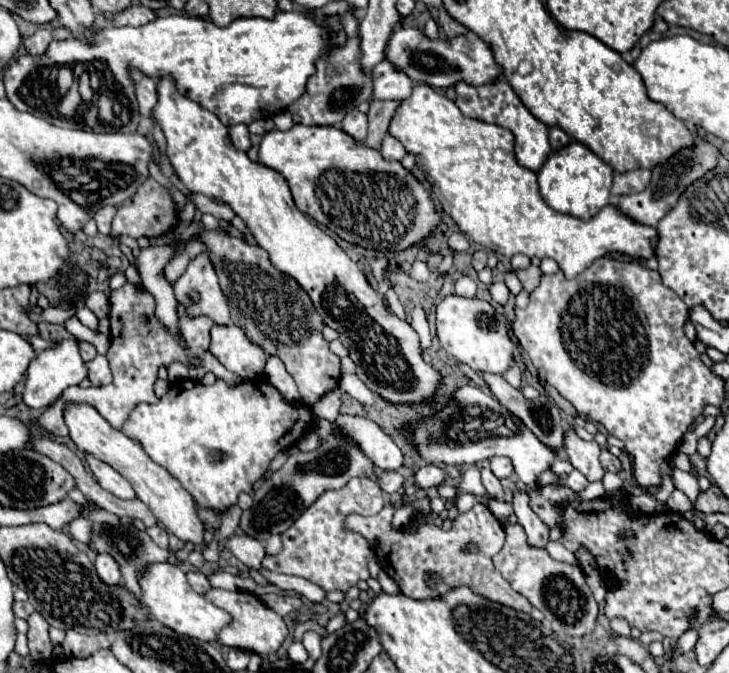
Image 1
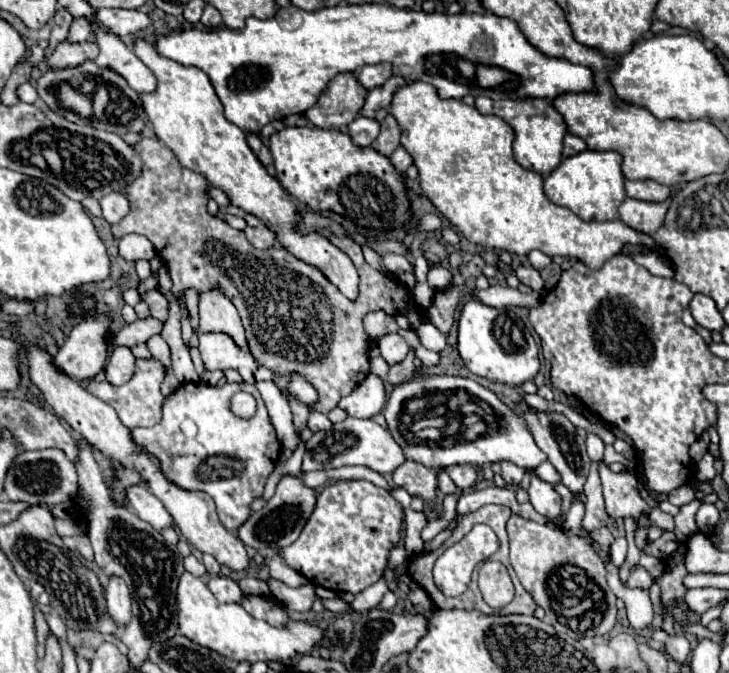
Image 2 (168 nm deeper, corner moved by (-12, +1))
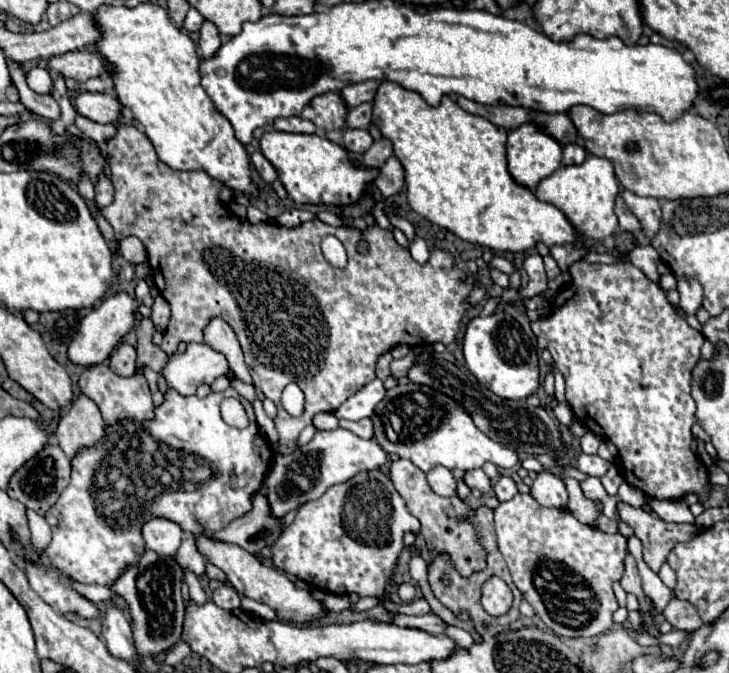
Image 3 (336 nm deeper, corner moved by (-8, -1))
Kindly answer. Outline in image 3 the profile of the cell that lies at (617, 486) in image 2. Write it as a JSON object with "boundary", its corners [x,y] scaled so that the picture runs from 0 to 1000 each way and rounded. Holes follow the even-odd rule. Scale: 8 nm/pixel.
{"boundary":[[[848,749],[850,770],[870,788],[870,796],[881,805],[881,829],[883,835],[903,850],[905,841],[914,835],[916,820],[930,808],[949,802],[957,785],[952,779],[919,779],[911,773],[894,770],[881,755],[870,755],[864,749]],[[905,776],[905,779],[903,779]]]}

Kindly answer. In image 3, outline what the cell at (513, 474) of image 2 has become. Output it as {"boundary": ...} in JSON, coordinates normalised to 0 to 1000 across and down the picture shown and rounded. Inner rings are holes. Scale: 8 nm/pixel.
{"boundary":[[[689,707],[680,719],[678,719],[678,734],[686,746],[694,746],[694,743],[702,743],[702,737],[711,734],[711,725],[708,719],[702,716],[700,707]]]}

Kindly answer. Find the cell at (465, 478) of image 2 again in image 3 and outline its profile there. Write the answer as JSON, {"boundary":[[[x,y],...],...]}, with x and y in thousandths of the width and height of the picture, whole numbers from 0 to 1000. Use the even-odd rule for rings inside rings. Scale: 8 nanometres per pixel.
{"boundary":[[[653,695],[653,698],[639,701],[639,719],[642,719],[645,725],[656,725],[661,734],[672,731],[672,725],[675,725],[672,710],[664,704],[664,698],[661,698],[661,695]]]}

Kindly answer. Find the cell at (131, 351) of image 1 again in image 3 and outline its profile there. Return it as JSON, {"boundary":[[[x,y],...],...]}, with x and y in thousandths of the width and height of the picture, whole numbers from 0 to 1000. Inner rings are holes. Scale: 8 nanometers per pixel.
{"boundary":[[[132,541],[132,544],[123,544],[118,547],[112,556],[110,556],[110,565],[107,565],[107,574],[110,579],[126,591],[137,612],[140,612],[140,621],[145,624],[145,630],[159,630],[165,624],[187,624],[187,627],[198,627],[198,624],[209,624],[211,621],[211,600],[209,600],[209,585],[203,579],[203,571],[200,571],[200,562],[195,556],[184,556],[178,562],[170,562],[170,559],[159,559],[148,541]]]}

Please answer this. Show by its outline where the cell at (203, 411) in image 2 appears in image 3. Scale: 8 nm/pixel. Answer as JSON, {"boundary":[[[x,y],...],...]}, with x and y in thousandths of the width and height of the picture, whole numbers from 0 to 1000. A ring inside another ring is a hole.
{"boundary":[[[321,577],[291,582],[283,591],[255,591],[241,579],[233,579],[225,591],[225,600],[217,603],[211,615],[211,624],[195,630],[184,624],[159,627],[145,636],[145,648],[134,660],[110,666],[110,672],[99,681],[96,719],[82,734],[77,749],[60,764],[63,776],[71,785],[71,805],[58,817],[58,829],[80,841],[104,865],[154,871],[159,865],[159,856],[165,856],[176,838],[187,838],[187,826],[192,826],[192,820],[200,814],[195,799],[198,773],[225,767],[228,773],[241,776],[255,793],[291,793],[346,755],[343,737],[359,722],[376,672],[370,660],[357,648],[348,609],[340,594],[335,594]],[[316,588],[326,591],[335,600],[343,621],[340,636],[329,639],[313,633],[305,624],[302,597]]]}

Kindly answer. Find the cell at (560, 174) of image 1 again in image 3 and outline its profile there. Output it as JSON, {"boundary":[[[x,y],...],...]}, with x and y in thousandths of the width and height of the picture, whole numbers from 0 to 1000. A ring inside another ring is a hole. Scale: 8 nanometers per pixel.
{"boundary":[[[809,232],[793,247],[768,247],[757,262],[746,264],[735,276],[733,288],[738,297],[768,309],[796,354],[826,360],[848,339],[848,327],[842,318],[842,297],[848,285],[850,282],[840,241],[831,235]]]}

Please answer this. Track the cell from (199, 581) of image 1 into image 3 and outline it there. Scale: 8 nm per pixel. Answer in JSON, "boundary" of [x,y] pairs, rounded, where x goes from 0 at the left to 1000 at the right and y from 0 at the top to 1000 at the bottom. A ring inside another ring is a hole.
{"boundary":[[[305,868],[299,877],[294,877],[291,892],[296,900],[307,906],[326,906],[329,903],[329,886],[316,868]]]}

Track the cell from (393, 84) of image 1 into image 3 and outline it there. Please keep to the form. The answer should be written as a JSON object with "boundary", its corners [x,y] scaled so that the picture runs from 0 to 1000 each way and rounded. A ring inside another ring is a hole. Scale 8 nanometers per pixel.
{"boundary":[[[499,152],[488,160],[483,160],[477,169],[475,169],[475,187],[477,190],[505,190],[510,181],[510,155]]]}

